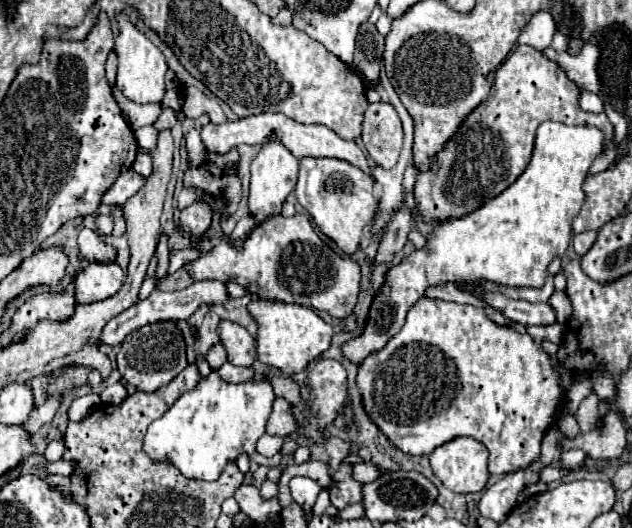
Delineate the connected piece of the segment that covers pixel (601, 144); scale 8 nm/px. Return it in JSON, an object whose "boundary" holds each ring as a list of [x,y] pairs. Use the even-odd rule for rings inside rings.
{"boundary":[[[543,122],[535,134],[535,148],[529,166],[507,190],[503,190],[493,200],[485,202],[473,214],[467,214],[459,220],[445,220],[443,224],[439,224],[427,236],[427,248],[413,252],[403,264],[389,270],[381,294],[375,296],[373,300],[367,328],[363,330],[361,336],[343,346],[343,354],[351,362],[361,364],[371,352],[381,350],[389,342],[389,338],[401,330],[409,308],[423,296],[429,284],[443,284],[443,282],[473,284],[485,278],[489,282],[505,286],[531,286],[531,288],[543,286],[547,276],[547,264],[555,256],[565,256],[567,252],[567,246],[571,242],[573,220],[585,202],[583,182],[587,178],[589,166],[597,156],[603,154],[603,150],[605,150],[605,134],[597,126],[567,126],[561,122]]]}

